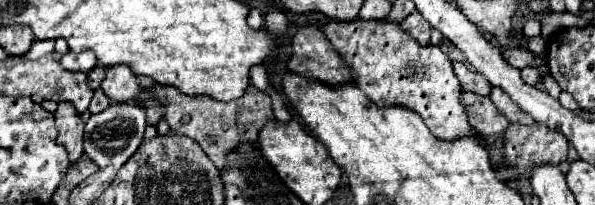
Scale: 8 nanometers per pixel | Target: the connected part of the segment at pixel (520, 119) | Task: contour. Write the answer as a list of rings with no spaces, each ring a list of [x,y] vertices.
[[[491,87],[489,99],[491,99],[493,105],[499,109],[499,113],[505,115],[511,123],[519,123],[519,125],[531,125],[531,123],[533,123],[533,119],[529,119],[529,115],[521,113],[519,107],[517,107],[517,105],[509,99],[509,95],[505,95],[501,89]]]

